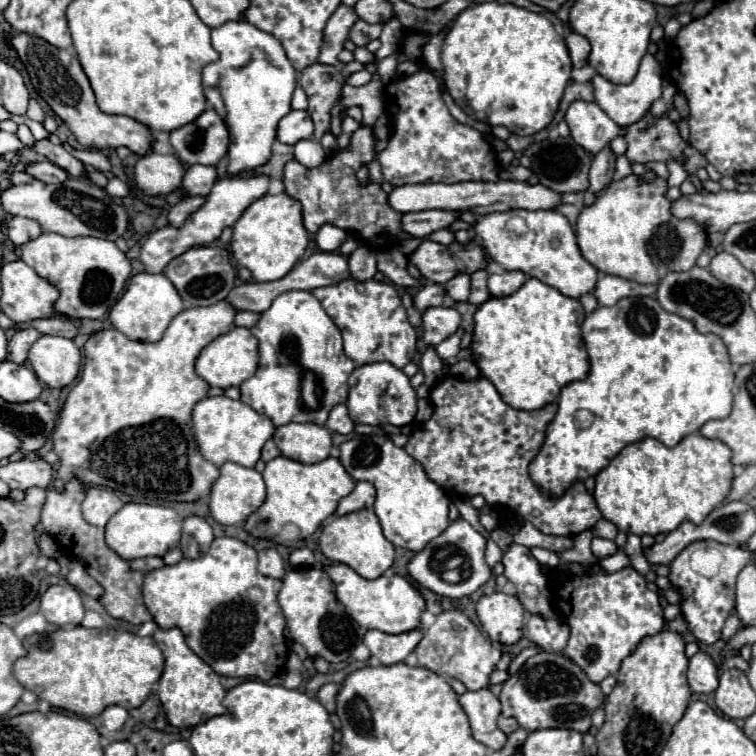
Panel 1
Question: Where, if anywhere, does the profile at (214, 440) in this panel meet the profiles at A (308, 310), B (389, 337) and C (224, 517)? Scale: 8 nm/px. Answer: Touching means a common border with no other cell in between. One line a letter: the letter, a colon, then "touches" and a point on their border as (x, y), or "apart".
A: touches (258, 412)
B: apart
C: touches (237, 463)

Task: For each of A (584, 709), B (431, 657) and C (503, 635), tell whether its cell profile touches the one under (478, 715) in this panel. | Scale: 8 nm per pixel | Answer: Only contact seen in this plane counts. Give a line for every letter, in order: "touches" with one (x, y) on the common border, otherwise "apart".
A: touches (500, 702)
B: touches (478, 689)
C: apart

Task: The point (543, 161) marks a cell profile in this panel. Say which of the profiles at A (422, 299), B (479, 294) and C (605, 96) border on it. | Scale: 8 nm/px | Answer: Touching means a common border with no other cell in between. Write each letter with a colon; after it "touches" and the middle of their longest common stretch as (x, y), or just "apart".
A: apart
B: apart
C: apart

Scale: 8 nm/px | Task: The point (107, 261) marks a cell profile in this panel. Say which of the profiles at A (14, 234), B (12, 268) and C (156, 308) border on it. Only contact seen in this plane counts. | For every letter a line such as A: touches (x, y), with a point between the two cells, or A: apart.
A: touches (30, 240)
B: touches (48, 282)
C: touches (119, 298)

